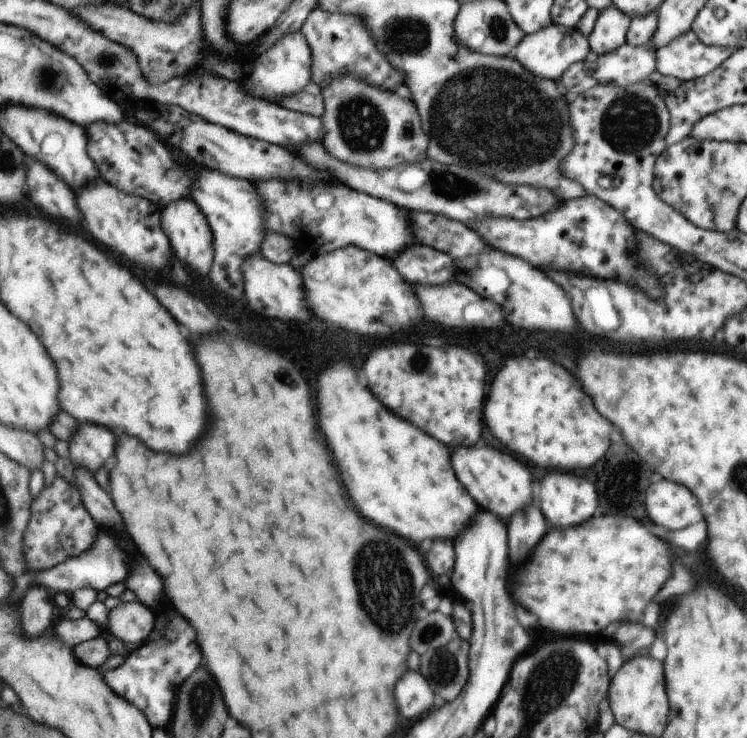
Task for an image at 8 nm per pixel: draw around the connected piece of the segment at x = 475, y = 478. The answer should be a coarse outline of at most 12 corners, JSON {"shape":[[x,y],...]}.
{"shape":[[489,446],[457,448],[473,500],[509,520],[531,504],[531,474]]}

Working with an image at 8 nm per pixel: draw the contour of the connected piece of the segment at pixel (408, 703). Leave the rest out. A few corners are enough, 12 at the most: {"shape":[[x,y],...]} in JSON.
{"shape":[[418,671],[397,680],[397,708],[411,720],[429,713],[433,694]]}

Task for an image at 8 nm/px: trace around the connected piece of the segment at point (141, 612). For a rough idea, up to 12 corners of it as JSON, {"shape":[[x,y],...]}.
{"shape":[[141,602],[121,603],[109,616],[109,636],[137,647],[157,622]]}

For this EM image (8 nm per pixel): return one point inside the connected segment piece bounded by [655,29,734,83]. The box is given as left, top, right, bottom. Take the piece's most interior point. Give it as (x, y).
(686, 58)

